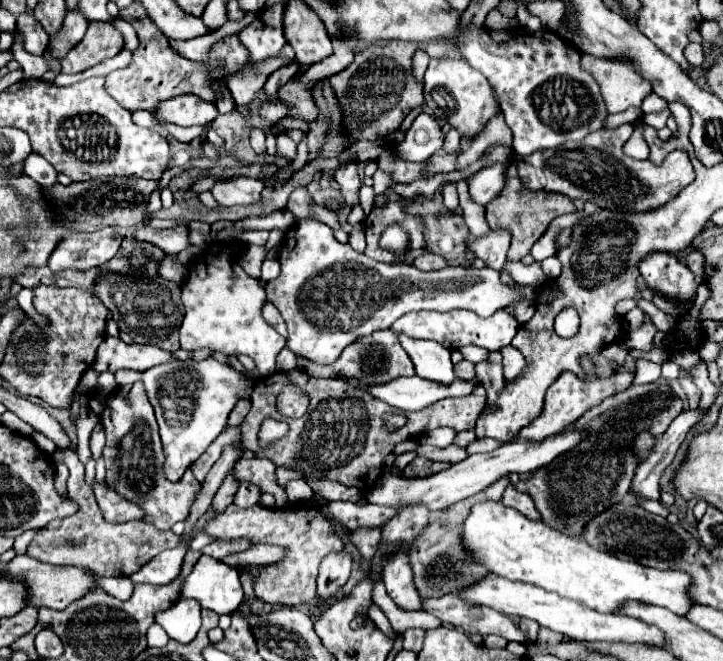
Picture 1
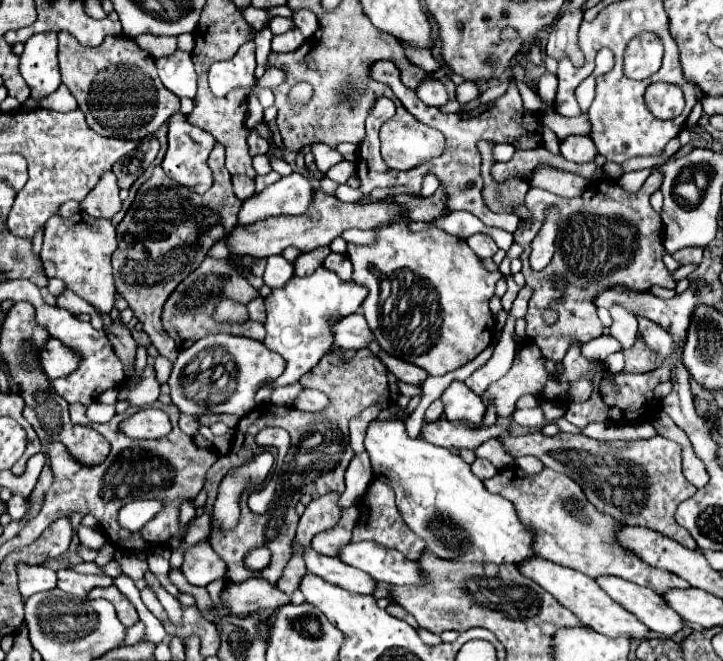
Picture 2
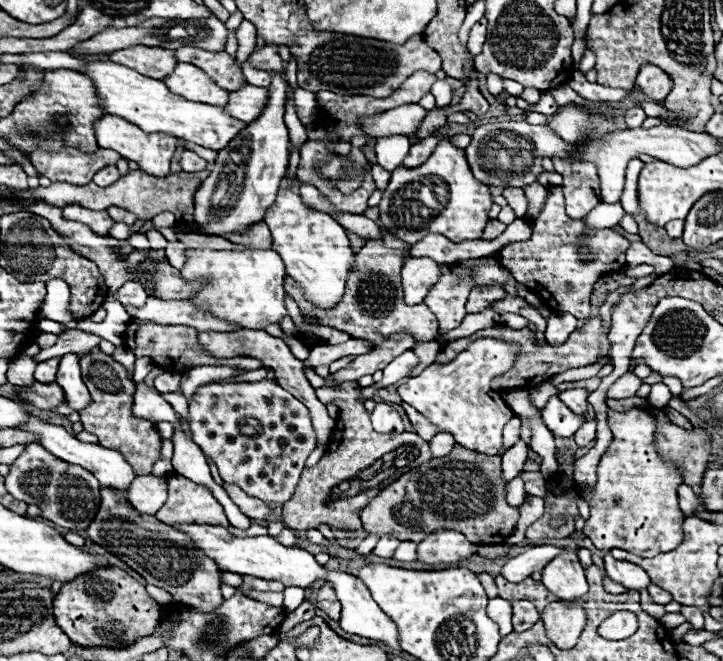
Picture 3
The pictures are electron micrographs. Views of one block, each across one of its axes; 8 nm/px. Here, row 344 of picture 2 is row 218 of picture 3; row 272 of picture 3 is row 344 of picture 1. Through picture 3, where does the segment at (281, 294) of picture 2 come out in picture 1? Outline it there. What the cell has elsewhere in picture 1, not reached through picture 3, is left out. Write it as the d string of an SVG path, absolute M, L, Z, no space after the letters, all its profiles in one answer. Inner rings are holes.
M298 220L284 236L282 250L278 252L278 262L282 272L278 278L266 282L268 302L272 302L286 326L288 326L288 348L318 364L332 364L342 354L342 350L358 340L360 336L370 336L376 330L390 328L400 316L418 310L470 310L482 318L492 316L496 310L504 310L522 300L536 300L542 292L540 286L524 286L524 284L504 284L500 280L500 272L484 266L484 268L460 268L446 266L434 272L420 272L408 264L384 264L370 260L368 256L350 248L350 244L340 244L332 236L332 228L316 220Z

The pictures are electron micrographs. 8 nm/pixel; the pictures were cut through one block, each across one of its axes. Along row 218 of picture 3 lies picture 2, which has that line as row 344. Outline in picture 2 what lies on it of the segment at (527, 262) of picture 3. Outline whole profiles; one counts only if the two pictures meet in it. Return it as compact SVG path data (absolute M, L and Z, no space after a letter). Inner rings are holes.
M652 172L638 192L626 192L616 180L610 180L610 178L602 178L598 182L592 182L586 188L586 192L578 198L562 198L562 196L556 196L556 194L546 192L542 188L530 188L528 190L526 206L532 210L534 220L530 224L520 222L520 228L514 232L514 242L524 246L524 254L520 256L520 260L524 264L522 274L526 278L526 284L532 288L532 298L530 298L528 312L526 312L526 320L528 320L526 336L530 336L530 340L536 342L536 346L540 346L540 352L546 356L546 359L561 362L564 358L564 352L574 342L585 344L604 334L602 322L598 320L596 306L594 306L594 298L598 294L602 294L604 290L608 290L612 286L624 286L628 290L644 290L646 292L654 284L670 288L670 290L676 288L676 280L662 260L666 254L666 248L664 248L662 236L660 236L660 214L650 206L650 196L654 190L660 188L660 184L662 184L662 174ZM548 206L556 206L560 210L556 254L554 254L548 268L544 268L542 272L536 272L530 268L530 262L528 262L530 244L546 220ZM544 310L556 310L560 314L560 320L556 324L548 326L542 320Z

